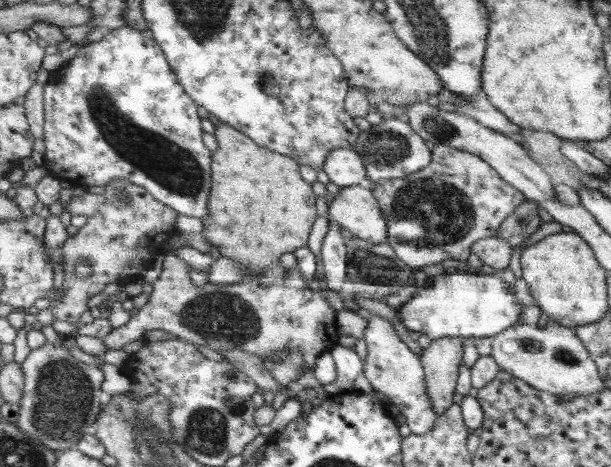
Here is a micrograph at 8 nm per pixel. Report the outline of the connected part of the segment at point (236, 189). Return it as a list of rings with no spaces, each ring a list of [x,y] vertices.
[[[221,122],[214,131],[214,137],[218,140],[218,149],[214,151],[213,157],[213,185],[212,191],[209,193],[209,215],[206,219],[203,219],[202,235],[208,240],[208,242],[216,247],[221,252],[220,257],[230,258],[230,260],[236,260],[242,263],[242,267],[246,266],[252,274],[252,279],[263,275],[266,268],[273,267],[274,263],[278,264],[281,257],[286,253],[293,253],[295,249],[306,246],[308,243],[308,237],[310,237],[310,229],[312,229],[312,223],[314,223],[314,193],[310,189],[310,182],[306,180],[302,181],[301,176],[301,164],[294,161],[294,158],[287,156],[283,153],[274,152],[274,150],[265,149],[264,146],[257,145],[252,138],[247,137],[241,130],[234,129],[234,126],[228,125],[227,122]]]

